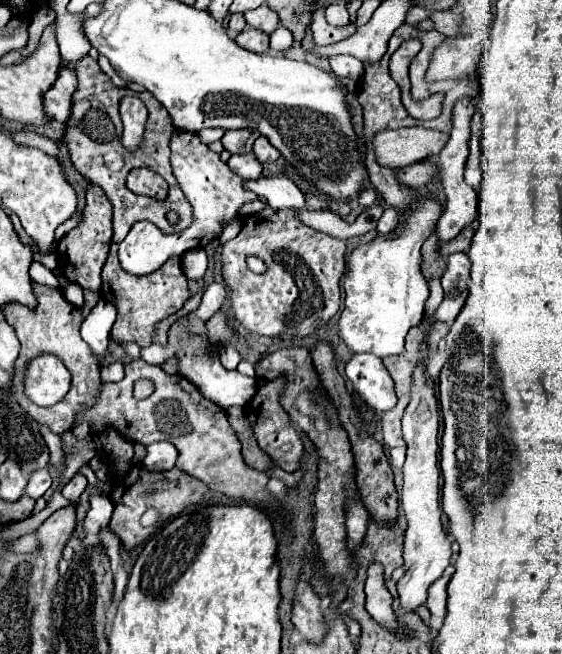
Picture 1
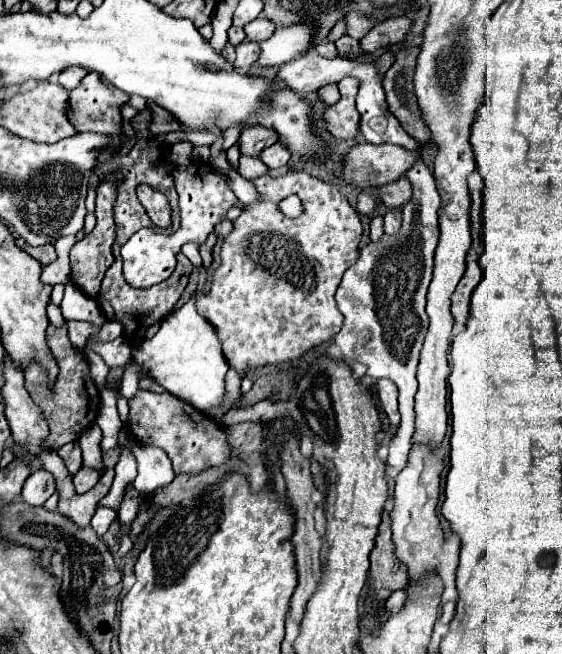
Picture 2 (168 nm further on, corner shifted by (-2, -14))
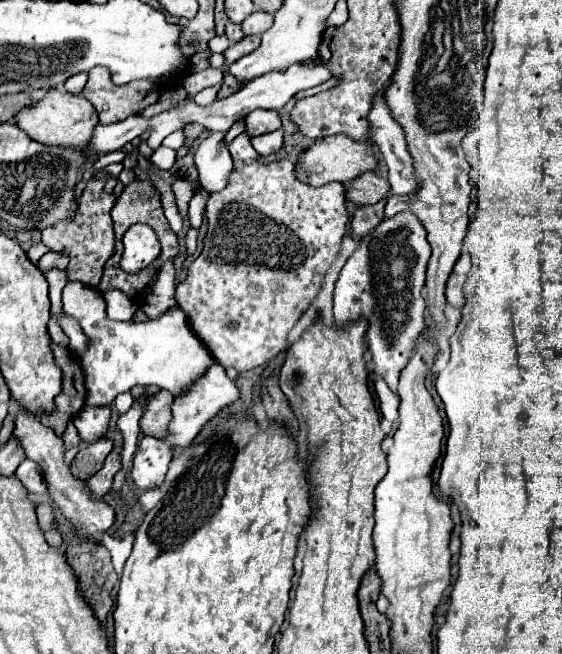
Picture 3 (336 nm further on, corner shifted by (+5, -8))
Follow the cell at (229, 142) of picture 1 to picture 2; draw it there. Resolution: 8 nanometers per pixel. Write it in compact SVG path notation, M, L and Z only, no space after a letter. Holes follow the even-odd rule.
M245 127L241 129L239 141L237 141L241 155L247 155L247 157L259 157L259 153L265 147L275 143L277 143L277 133L265 127Z

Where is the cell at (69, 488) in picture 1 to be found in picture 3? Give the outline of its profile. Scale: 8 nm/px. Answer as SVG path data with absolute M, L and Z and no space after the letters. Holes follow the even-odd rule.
M102 437L98 441L82 447L70 465L74 477L90 479L96 471L100 471L100 467L104 465L104 459L112 451L112 447L114 447L114 441L108 437Z

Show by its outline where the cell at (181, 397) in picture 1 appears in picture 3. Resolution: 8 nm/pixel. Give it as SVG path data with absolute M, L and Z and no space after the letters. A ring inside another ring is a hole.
M160 391L158 395L144 401L144 413L140 419L140 429L144 431L144 435L166 435L166 425L170 421L170 401L172 395L168 391Z

